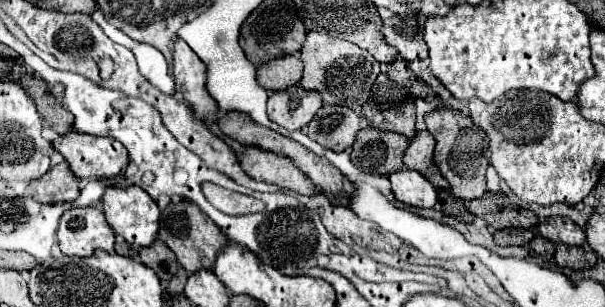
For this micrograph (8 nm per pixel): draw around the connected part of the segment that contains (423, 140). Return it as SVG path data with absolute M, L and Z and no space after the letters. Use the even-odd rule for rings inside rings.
M419 131L409 143L403 163L405 167L419 171L423 177L427 177L437 189L449 189L449 183L443 179L437 165L433 163L433 149L435 149L433 135L429 131Z

